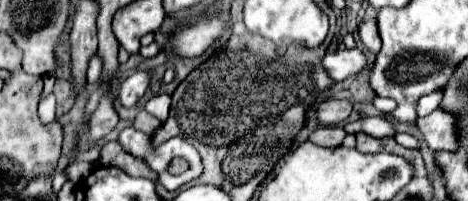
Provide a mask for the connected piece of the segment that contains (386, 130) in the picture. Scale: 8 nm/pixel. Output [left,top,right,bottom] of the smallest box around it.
[344,118,396,138]

